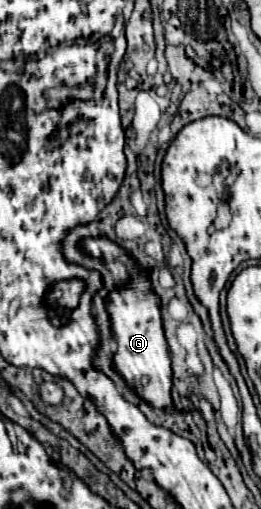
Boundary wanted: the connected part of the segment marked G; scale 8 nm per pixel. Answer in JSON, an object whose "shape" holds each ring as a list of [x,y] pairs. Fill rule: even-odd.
{"shape":[[[106,237],[98,239],[84,239],[82,247],[88,255],[100,257],[106,263],[118,259],[128,267],[130,281],[124,289],[112,291],[108,295],[108,313],[112,321],[112,331],[118,341],[118,349],[114,353],[114,367],[116,371],[138,391],[138,395],[148,401],[156,409],[164,409],[172,405],[170,389],[172,389],[172,369],[170,369],[170,353],[166,347],[164,339],[164,329],[162,329],[162,317],[160,317],[160,299],[158,295],[150,289],[150,281],[146,277],[146,271],[136,265],[136,261],[116,243],[112,243]],[[142,375],[150,377],[150,383],[140,387],[138,379]]]}

